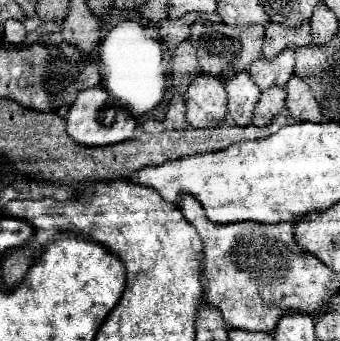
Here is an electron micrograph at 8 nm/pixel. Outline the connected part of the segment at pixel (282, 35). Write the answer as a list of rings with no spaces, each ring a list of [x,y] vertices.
[[[269,21],[265,25],[265,43],[263,43],[263,55],[265,57],[273,57],[277,55],[277,51],[283,51],[285,47],[301,47],[301,45],[309,45],[311,43],[311,27],[309,23],[301,23],[295,29],[289,29],[281,23],[273,23]]]

